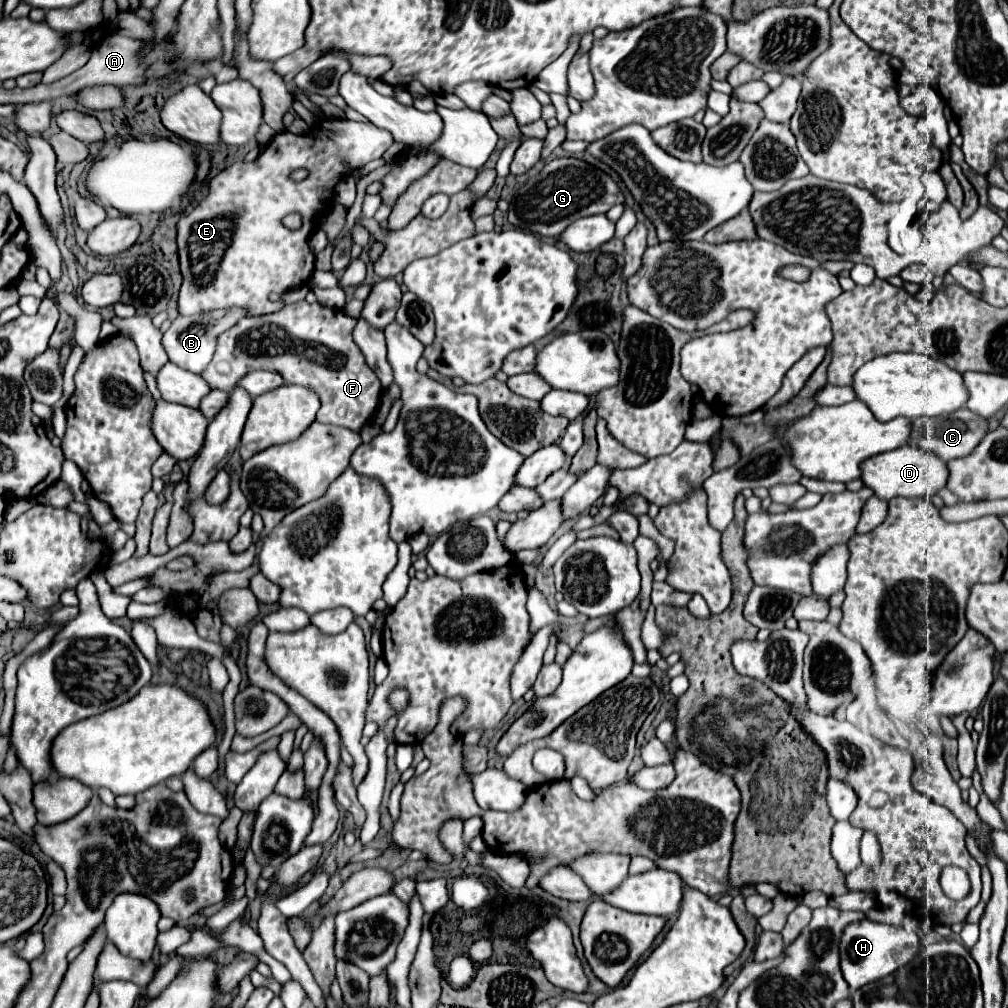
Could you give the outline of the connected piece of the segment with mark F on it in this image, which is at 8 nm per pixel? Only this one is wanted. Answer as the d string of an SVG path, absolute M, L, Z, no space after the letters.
M307 300L283 306L283 310L277 310L273 314L241 318L231 330L219 336L215 358L211 360L211 366L207 366L207 370L203 372L203 378L207 378L207 382L213 388L231 392L237 380L243 378L243 374L247 372L253 372L253 370L277 372L287 384L307 386L319 394L321 410L317 414L317 420L321 424L335 424L335 426L343 426L353 432L359 432L375 416L375 410L381 398L381 382L375 376L375 372L367 366L361 350L353 342L351 338L353 326L355 326L355 318L347 318L341 310L321 306L319 302L309 304Z

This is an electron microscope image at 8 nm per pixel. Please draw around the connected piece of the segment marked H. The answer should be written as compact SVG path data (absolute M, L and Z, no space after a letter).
M861 920L843 932L841 944L841 970L843 976L851 988L851 992L859 990L861 986L869 982L877 982L889 974L893 974L897 968L911 962L921 952L921 940L915 932L909 932L905 928L897 928L893 924L873 922L873 920Z

